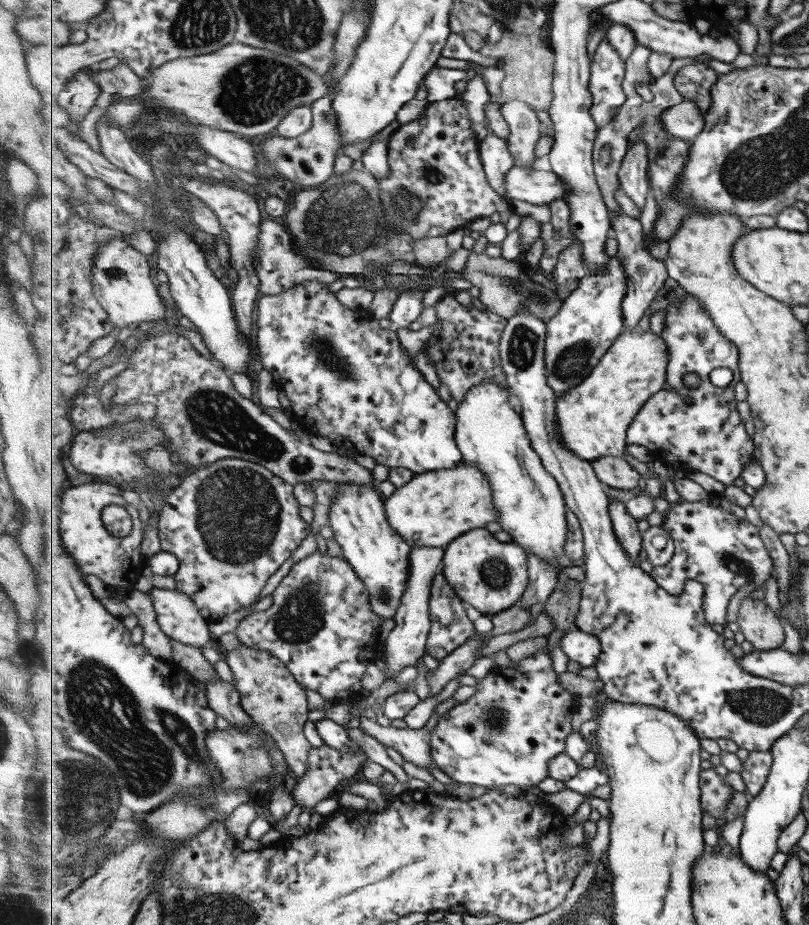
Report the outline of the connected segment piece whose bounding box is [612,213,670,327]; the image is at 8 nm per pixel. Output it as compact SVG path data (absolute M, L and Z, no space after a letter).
M614 214L612 220L613 234L618 241L619 258L625 264L625 272L629 278L629 288L624 300L624 321L627 327L637 327L639 320L649 310L653 298L657 292L665 286L665 280L669 280L667 265L645 249L644 226L640 219L631 218L627 214Z

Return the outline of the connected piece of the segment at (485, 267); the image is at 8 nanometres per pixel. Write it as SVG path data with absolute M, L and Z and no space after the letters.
M471 251L465 267L462 269L463 279L471 285L479 288L479 299L489 311L501 315L506 319L517 316L523 308L539 316L543 322L548 322L557 316L557 313L564 306L564 300L557 296L555 289L547 288L545 284L537 282L529 267L521 264L519 259L507 260L503 256L491 258L489 254Z

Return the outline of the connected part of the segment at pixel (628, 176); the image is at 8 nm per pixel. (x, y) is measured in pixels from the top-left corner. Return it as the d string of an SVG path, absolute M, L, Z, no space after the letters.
M644 141L631 145L619 171L620 184L639 208L640 217L649 199L649 150Z

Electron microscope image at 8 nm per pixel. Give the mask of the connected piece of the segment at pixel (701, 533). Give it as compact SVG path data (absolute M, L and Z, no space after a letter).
M725 497L672 504L664 513L663 526L673 537L676 552L667 565L653 568L651 576L677 597L686 592L689 581L701 582L705 588L703 608L711 624L727 625L729 602L743 586L752 584L757 590L765 588L771 576L777 578L775 562L759 536L759 527L747 520L745 508Z

